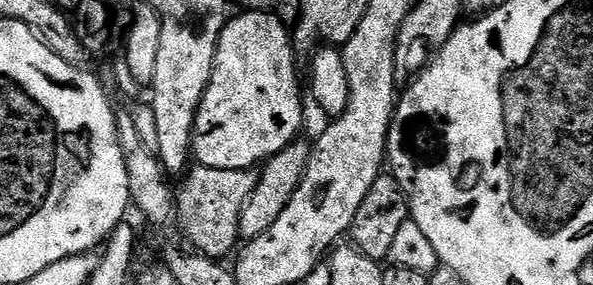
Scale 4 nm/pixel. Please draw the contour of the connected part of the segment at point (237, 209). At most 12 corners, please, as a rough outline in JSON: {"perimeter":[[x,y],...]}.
{"perimeter":[[195,165],[174,192],[177,223],[200,255],[240,242],[254,170]]}

